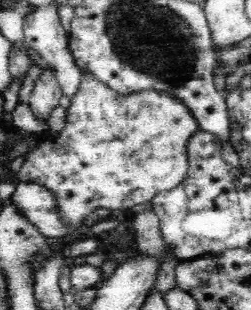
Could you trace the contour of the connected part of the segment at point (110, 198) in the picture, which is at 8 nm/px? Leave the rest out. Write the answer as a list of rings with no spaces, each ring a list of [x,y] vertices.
[[[88,73],[82,75],[81,85],[78,87],[78,93],[71,98],[71,105],[66,109],[65,127],[56,135],[48,135],[48,140],[40,141],[25,157],[25,162],[21,167],[16,179],[17,181],[25,181],[27,183],[38,183],[41,187],[48,189],[53,193],[58,212],[62,221],[66,225],[79,227],[79,225],[89,224],[93,221],[93,211],[98,207],[105,207],[109,210],[127,210],[141,203],[147,204],[158,193],[167,192],[171,188],[177,187],[187,177],[188,173],[188,139],[195,131],[199,131],[199,124],[191,117],[184,105],[180,105],[173,97],[168,97],[167,94],[156,93],[155,90],[143,91],[135,94],[119,94],[115,90],[103,85],[103,82],[95,81],[95,78],[90,77]]]

